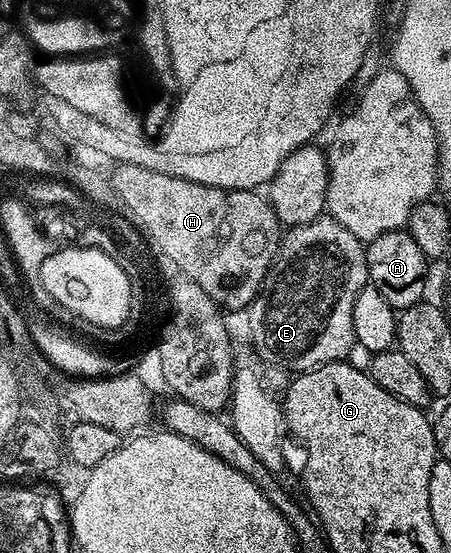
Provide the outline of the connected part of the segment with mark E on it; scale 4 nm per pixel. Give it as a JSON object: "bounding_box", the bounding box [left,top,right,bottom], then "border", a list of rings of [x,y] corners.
{"bounding_box":[247,217,368,373],"border":[[[321,217],[310,221],[306,225],[289,227],[283,232],[280,248],[276,250],[276,260],[268,270],[268,275],[264,278],[264,284],[259,295],[253,301],[252,306],[247,308],[248,315],[248,335],[252,338],[252,347],[268,363],[273,363],[273,368],[281,372],[303,373],[312,371],[315,367],[321,367],[327,363],[338,363],[349,358],[352,347],[357,346],[356,334],[354,333],[354,301],[358,298],[358,293],[368,283],[368,256],[365,244],[350,229],[345,227],[331,217]]]}

